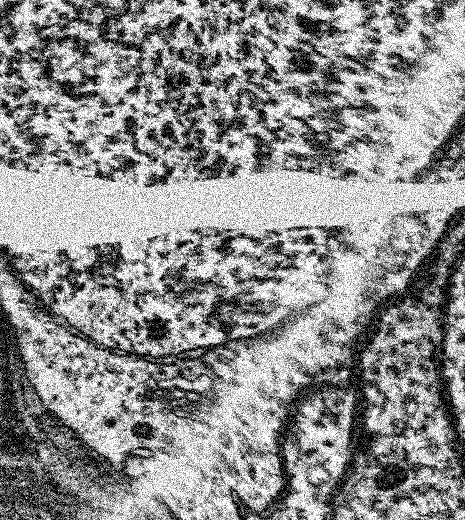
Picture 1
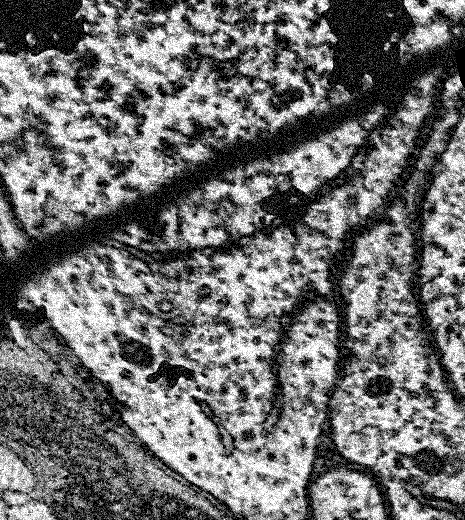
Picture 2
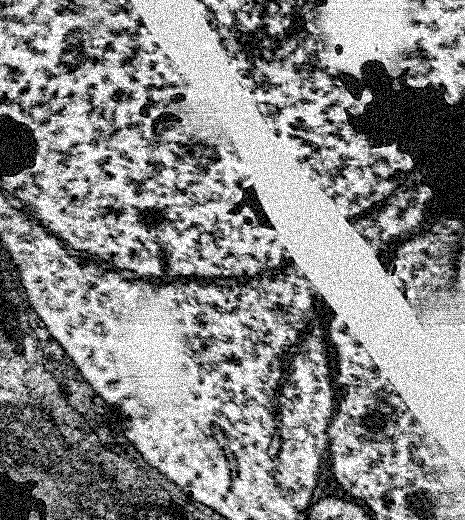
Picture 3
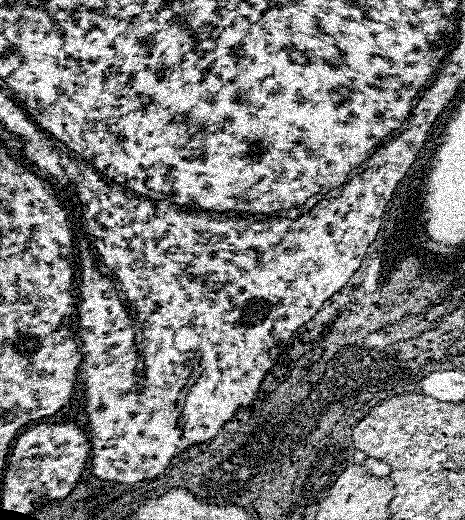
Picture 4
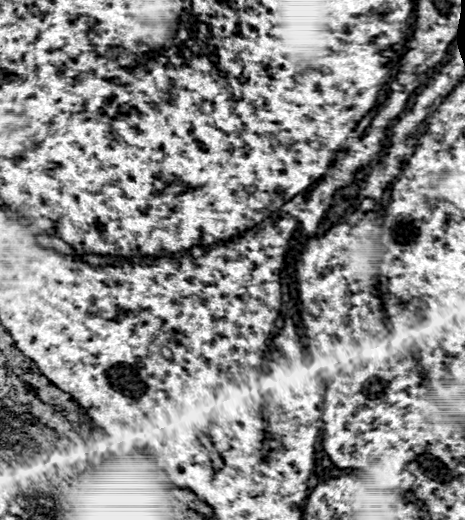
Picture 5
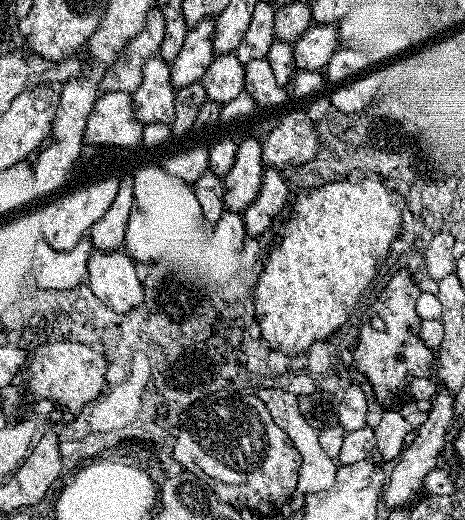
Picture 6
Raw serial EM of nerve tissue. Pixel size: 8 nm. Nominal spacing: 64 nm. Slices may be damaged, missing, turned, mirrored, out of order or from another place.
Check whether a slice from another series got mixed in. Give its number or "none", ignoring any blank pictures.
6

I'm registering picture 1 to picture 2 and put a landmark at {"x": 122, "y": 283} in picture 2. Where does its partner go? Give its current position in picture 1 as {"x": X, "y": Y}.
{"x": 135, "y": 379}

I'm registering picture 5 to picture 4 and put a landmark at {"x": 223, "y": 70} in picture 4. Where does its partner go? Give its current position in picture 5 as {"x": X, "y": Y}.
{"x": 132, "y": 136}

